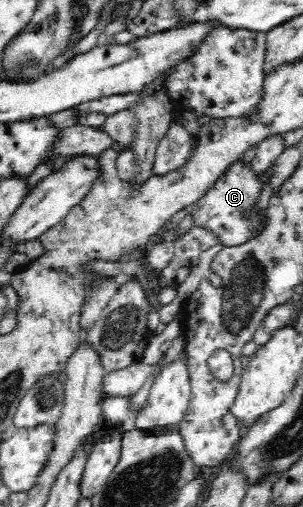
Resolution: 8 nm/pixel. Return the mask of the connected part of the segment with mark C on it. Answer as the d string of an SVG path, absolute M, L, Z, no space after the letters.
M239 158L229 169L214 182L214 186L193 205L185 208L193 216L193 227L203 227L214 231L221 245L238 246L247 239L254 238L260 230L264 215L256 213L256 202L261 195L262 182L250 168L249 162Z

